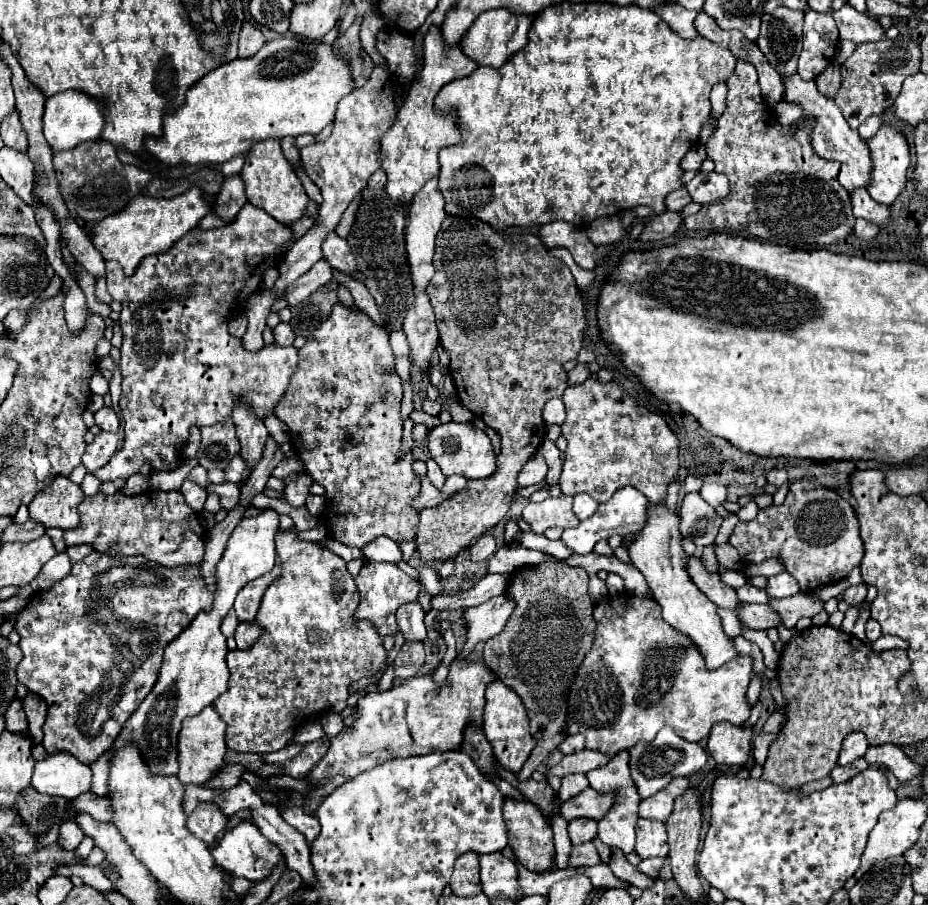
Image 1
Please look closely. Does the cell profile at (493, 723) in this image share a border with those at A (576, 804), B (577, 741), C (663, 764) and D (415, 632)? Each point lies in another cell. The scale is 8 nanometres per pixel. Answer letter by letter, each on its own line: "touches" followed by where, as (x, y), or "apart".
A: apart
B: apart
C: apart
D: apart

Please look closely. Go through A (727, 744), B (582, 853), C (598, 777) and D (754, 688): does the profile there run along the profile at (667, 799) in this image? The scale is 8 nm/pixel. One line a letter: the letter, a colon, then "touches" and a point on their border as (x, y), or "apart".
A: apart
B: apart
C: touches (638, 809)
D: apart

